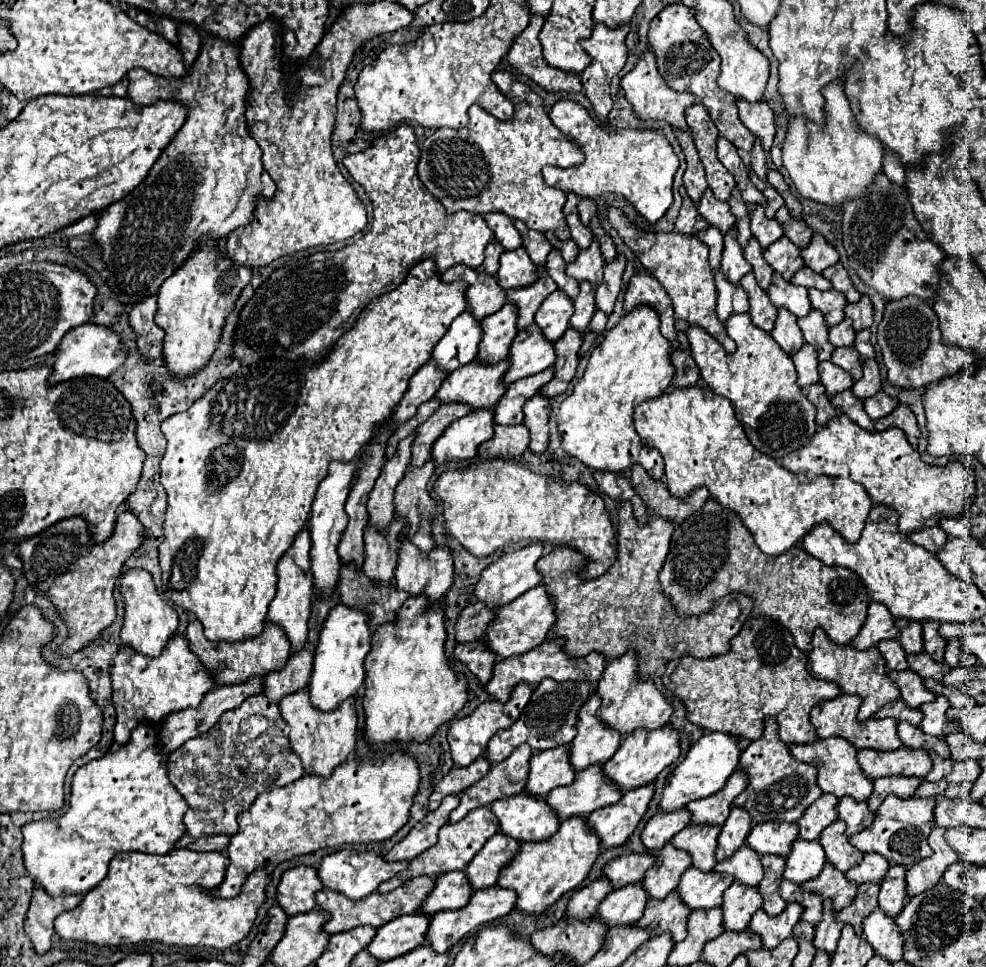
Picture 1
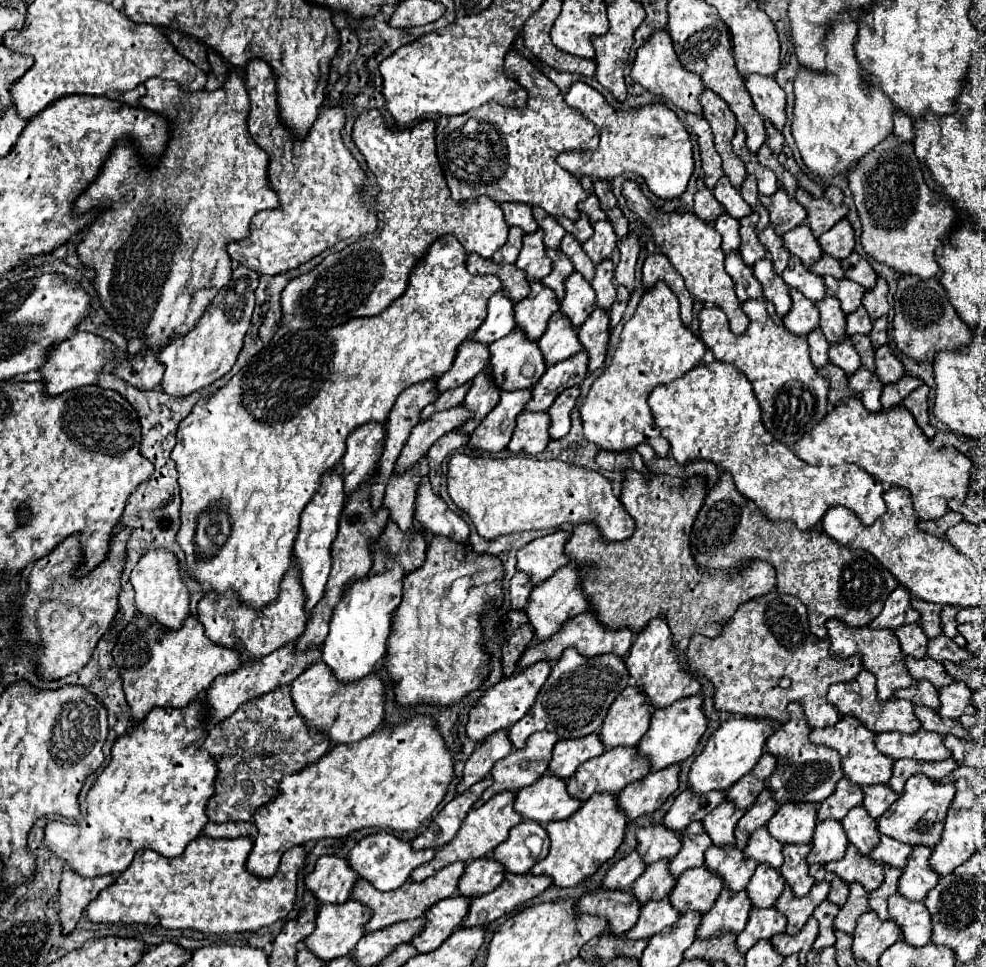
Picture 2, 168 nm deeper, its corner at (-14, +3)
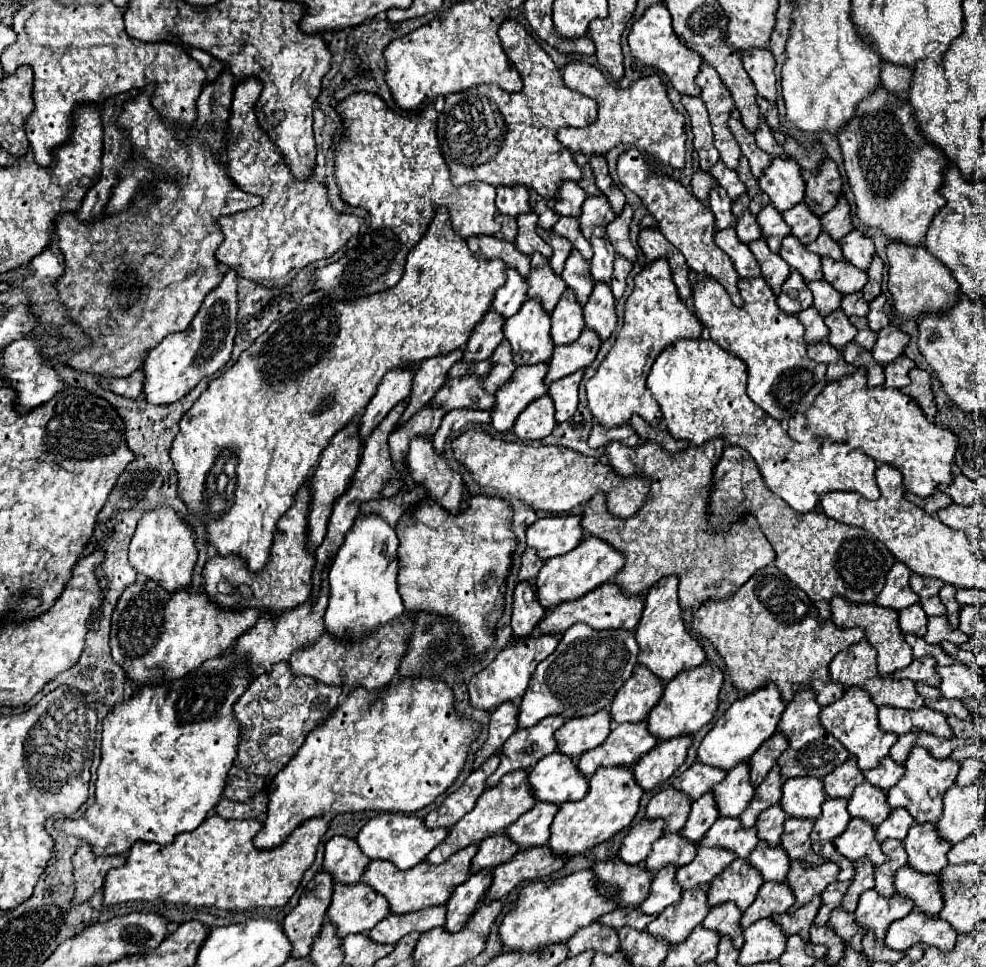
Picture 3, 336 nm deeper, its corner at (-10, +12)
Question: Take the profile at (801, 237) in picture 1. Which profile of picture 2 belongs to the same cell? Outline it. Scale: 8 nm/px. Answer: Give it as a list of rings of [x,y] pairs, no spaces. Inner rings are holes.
[[[828,187],[818,199],[810,197],[810,193],[806,193],[804,189],[798,189],[796,199],[806,207],[806,221],[816,237],[830,231],[830,227],[844,219],[844,215],[848,213],[848,207],[844,205],[844,193],[838,187]]]

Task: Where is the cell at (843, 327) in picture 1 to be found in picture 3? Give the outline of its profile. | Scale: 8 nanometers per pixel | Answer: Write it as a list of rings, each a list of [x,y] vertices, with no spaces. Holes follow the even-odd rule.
[[[862,292],[850,294],[842,298],[842,310],[846,316],[866,316],[868,314],[868,302],[862,300]]]

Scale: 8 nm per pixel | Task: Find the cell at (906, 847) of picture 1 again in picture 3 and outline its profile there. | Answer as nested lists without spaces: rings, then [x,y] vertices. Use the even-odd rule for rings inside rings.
[[[914,748],[910,752],[908,760],[904,762],[904,776],[888,792],[890,810],[906,808],[916,824],[924,824],[924,822],[936,824],[942,818],[942,798],[944,798],[946,790],[954,784],[954,780],[958,776],[958,768],[960,768],[960,764],[950,758],[934,760],[932,756],[928,756],[928,752],[924,748]]]

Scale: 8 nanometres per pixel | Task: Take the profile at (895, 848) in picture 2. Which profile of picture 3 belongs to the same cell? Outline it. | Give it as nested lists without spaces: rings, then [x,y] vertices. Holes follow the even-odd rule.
[[[906,810],[890,812],[890,816],[876,828],[874,838],[876,838],[880,844],[886,842],[886,840],[890,840],[890,838],[902,842],[902,840],[906,838],[908,830],[912,828],[912,824],[914,824],[914,820],[912,820],[912,816],[910,816]]]

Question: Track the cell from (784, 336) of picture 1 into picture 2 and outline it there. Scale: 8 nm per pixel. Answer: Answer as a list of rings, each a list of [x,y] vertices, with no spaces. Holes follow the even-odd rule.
[[[790,289],[792,297],[792,309],[784,317],[784,325],[790,333],[798,337],[806,337],[812,329],[818,327],[818,309],[814,303],[810,303],[800,291]]]

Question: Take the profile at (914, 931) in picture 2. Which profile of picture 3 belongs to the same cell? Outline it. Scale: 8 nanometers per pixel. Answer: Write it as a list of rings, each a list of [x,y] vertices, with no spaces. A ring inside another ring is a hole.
[[[910,866],[894,874],[896,894],[914,902],[914,908],[926,916],[938,916],[942,910],[942,894],[938,892],[938,876],[922,876]]]

